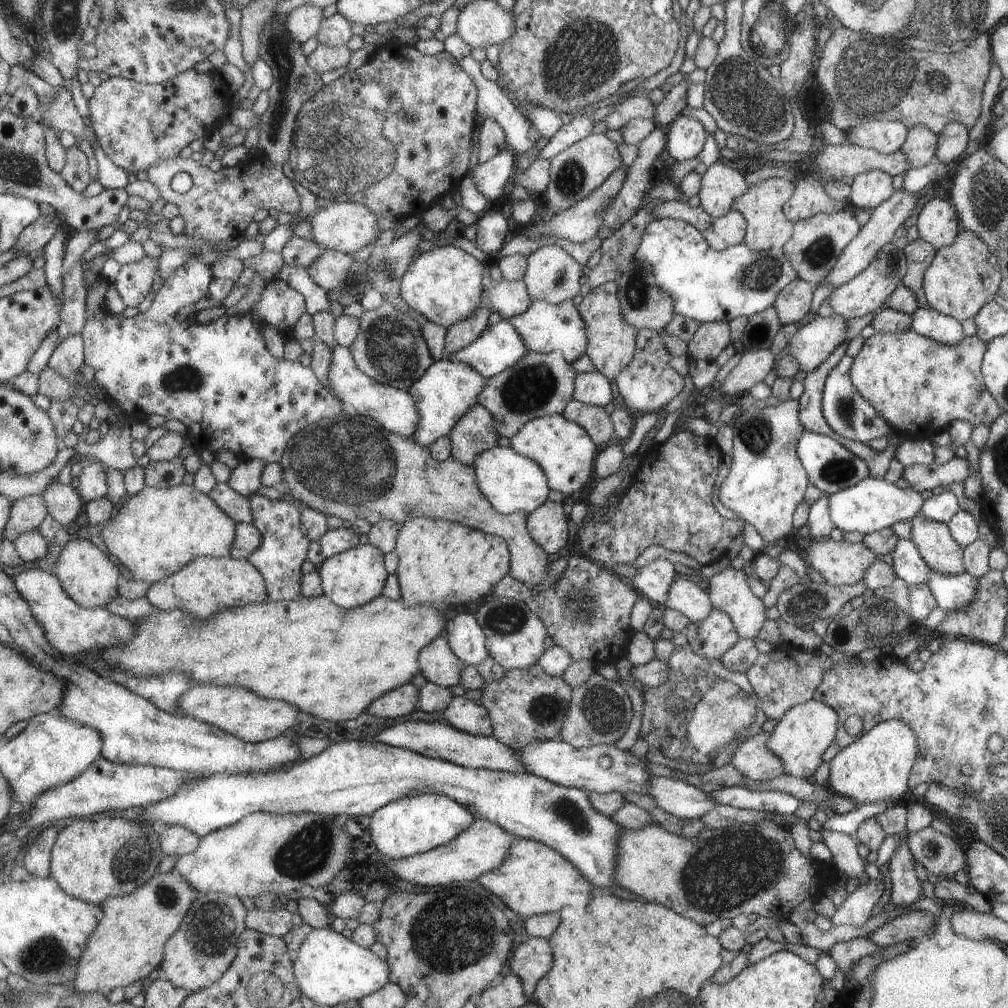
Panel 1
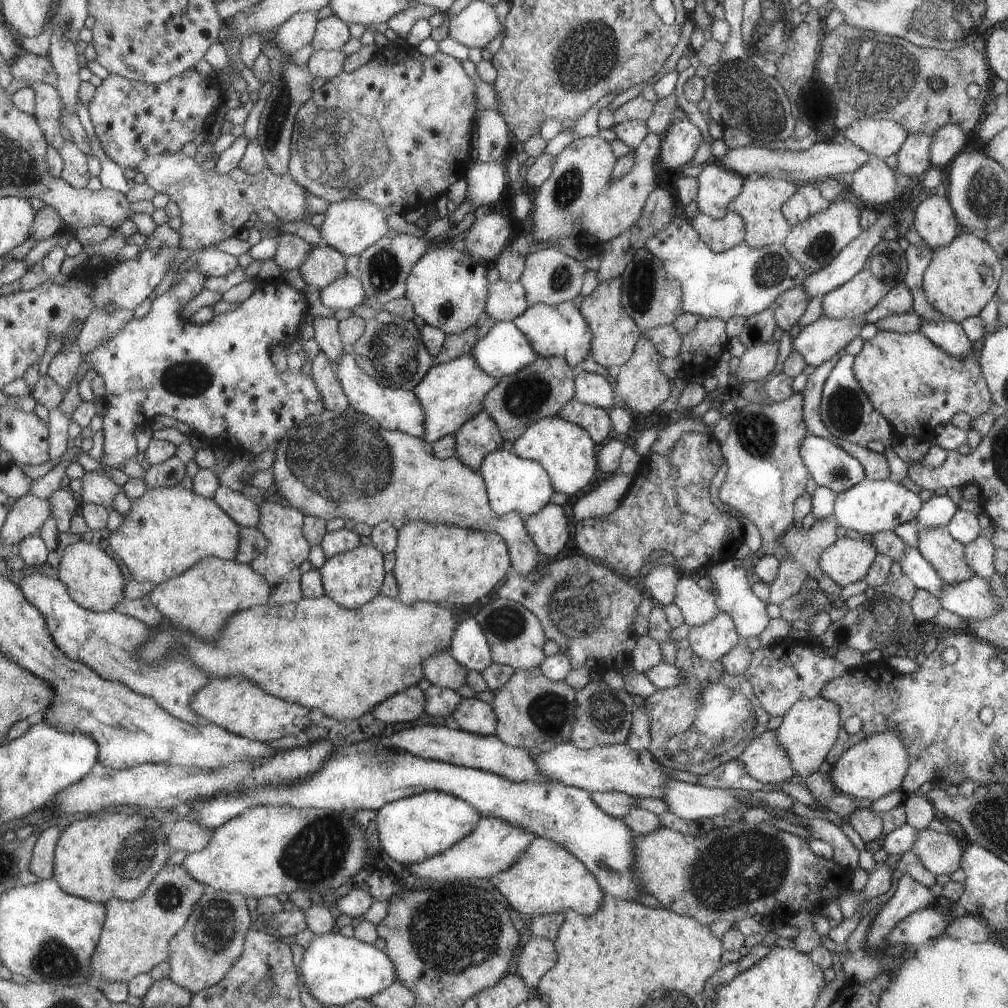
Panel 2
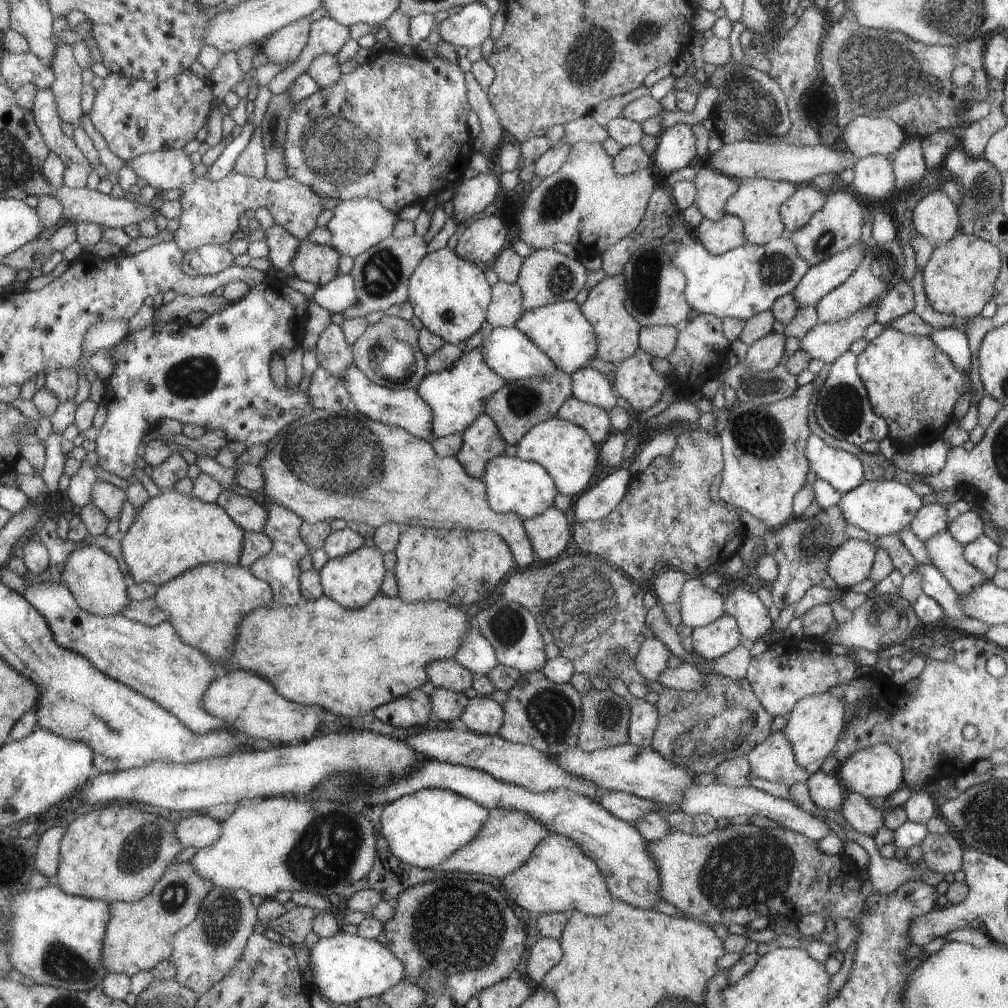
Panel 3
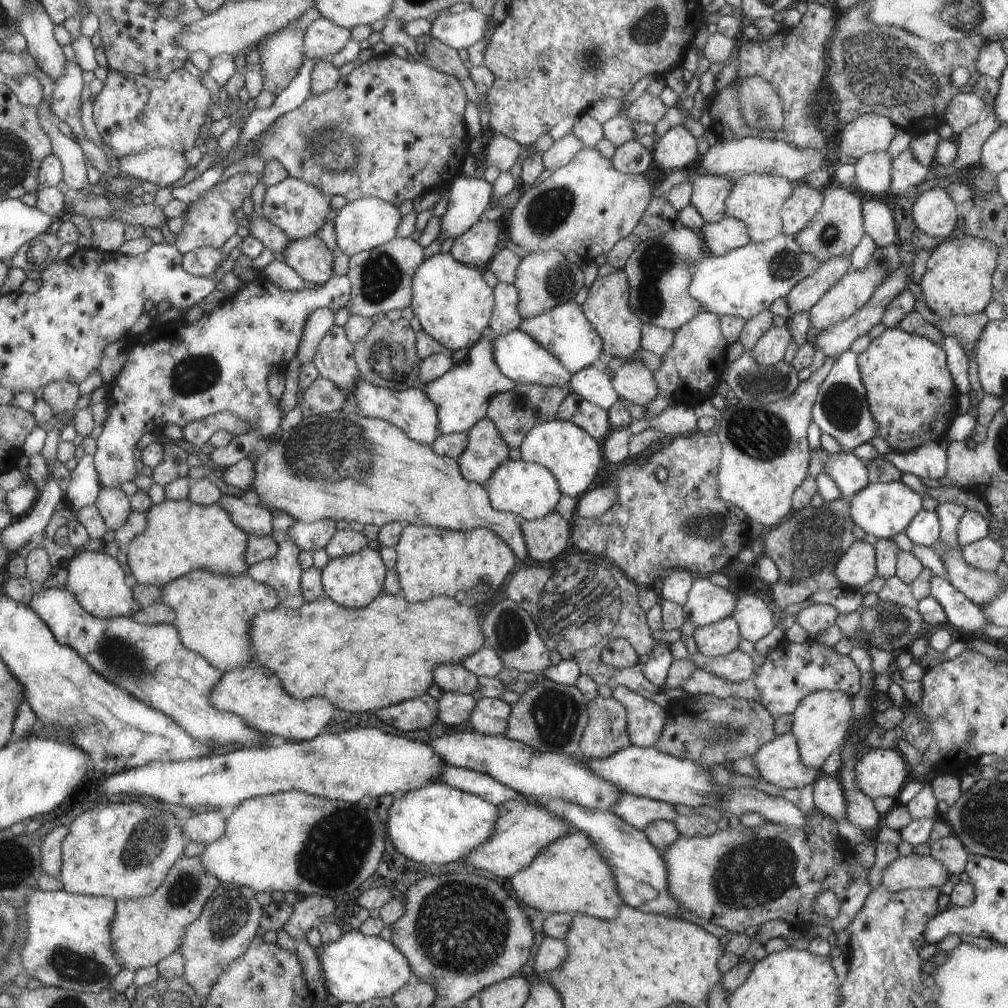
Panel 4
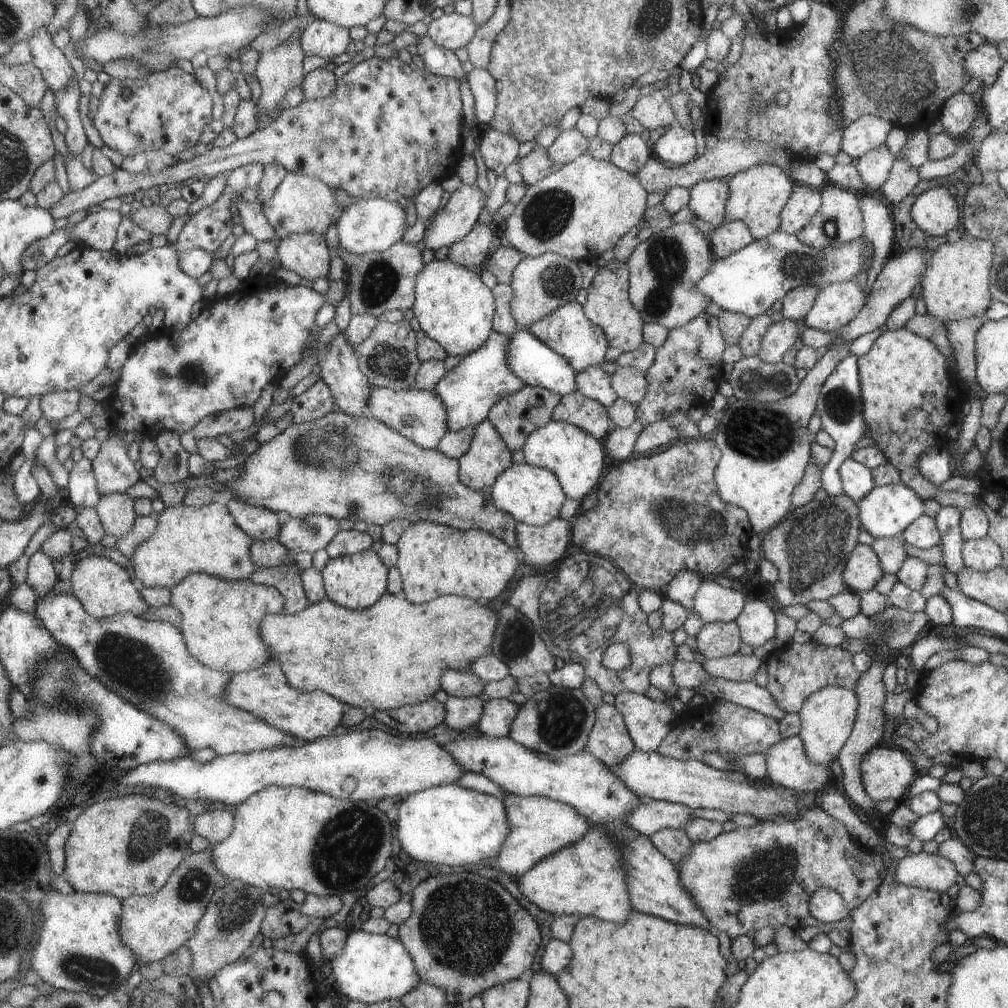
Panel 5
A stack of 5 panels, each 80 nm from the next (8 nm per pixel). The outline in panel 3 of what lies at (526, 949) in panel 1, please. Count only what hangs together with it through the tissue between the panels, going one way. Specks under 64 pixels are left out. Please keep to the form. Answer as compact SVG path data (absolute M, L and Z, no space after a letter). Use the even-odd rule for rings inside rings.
M539 936L537 941L528 949L526 974L533 982L543 980L544 974L561 960L561 948L558 940Z

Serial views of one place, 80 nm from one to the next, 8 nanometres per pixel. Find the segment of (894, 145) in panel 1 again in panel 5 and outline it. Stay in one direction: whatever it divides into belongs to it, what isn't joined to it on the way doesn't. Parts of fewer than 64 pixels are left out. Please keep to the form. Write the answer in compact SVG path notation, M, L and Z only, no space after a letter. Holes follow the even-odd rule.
M861 115L842 130L840 150L853 160L859 159L868 150L885 143L885 136L891 128L889 121L873 115Z

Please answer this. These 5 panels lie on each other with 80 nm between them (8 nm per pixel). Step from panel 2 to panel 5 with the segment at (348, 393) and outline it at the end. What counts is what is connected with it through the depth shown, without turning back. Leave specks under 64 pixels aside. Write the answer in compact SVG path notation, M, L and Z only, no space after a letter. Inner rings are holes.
M372 387L366 400L365 415L388 425L401 436L408 437L424 449L437 448L440 440L448 431L446 408L433 391L409 388L402 391Z

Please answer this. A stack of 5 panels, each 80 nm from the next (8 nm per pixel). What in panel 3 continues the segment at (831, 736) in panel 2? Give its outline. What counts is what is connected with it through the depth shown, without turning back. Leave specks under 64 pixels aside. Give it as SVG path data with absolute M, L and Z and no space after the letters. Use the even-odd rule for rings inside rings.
M829 691L811 696L804 696L789 711L785 727L781 729L792 745L796 763L809 772L819 770L825 756L831 752L840 740L843 728L843 714L846 714L844 702Z

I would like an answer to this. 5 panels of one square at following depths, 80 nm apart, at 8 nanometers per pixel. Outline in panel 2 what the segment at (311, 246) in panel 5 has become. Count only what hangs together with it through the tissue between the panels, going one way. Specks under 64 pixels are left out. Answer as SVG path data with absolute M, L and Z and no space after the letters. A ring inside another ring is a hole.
M315 245L311 254L300 266L303 278L317 289L323 289L345 274L343 268L343 254L339 254L337 249L333 250L329 245L321 247Z

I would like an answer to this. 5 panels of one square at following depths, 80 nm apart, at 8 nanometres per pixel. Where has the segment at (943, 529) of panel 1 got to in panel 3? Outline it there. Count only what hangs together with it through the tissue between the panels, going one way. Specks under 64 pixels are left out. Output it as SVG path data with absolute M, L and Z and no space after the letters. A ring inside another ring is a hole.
M943 530L937 535L933 535L931 539L926 540L924 546L931 559L932 566L947 579L947 582L953 587L953 590L958 595L969 595L978 585L982 585L986 582L987 578L985 578L980 569L976 569L964 559L964 545L953 540L953 537L946 530Z

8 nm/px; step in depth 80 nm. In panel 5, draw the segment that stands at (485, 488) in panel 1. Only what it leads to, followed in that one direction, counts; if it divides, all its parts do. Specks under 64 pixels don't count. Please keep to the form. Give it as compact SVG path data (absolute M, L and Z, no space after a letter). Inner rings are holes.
M513 463L492 484L487 492L498 509L509 513L516 522L543 527L557 518L557 512L565 500L564 489L554 473L527 463Z

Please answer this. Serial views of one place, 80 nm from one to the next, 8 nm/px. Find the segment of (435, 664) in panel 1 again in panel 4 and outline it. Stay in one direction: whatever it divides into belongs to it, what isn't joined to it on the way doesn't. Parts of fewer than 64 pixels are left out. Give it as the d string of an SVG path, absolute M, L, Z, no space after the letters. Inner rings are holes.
M449 663L438 664L432 672L433 680L441 691L451 691L470 695L479 686L479 678L461 664L450 665Z

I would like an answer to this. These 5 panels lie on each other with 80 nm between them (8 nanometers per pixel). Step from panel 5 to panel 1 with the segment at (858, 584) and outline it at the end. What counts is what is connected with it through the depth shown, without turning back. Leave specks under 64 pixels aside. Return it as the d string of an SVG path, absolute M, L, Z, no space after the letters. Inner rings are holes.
M844 539L808 540L802 553L805 554L802 560L817 570L832 587L861 581L864 572L876 560L876 553L862 542L853 543Z

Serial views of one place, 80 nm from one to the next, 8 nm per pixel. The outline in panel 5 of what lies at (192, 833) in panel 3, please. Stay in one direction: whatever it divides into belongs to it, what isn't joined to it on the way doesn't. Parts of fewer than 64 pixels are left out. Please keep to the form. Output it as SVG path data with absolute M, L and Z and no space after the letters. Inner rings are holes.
M214 809L199 812L196 822L196 834L207 838L210 845L223 842L232 835L236 827L236 813L226 809Z

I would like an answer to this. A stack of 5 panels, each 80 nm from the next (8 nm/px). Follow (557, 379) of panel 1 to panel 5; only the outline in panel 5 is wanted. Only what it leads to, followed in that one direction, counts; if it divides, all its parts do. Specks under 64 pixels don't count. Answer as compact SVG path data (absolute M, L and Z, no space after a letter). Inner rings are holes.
M524 385L519 391L497 400L496 404L487 414L487 419L499 433L501 440L510 450L519 451L527 442L527 438L536 428L544 427L551 420L555 406L560 402L561 396L554 392L533 385Z

